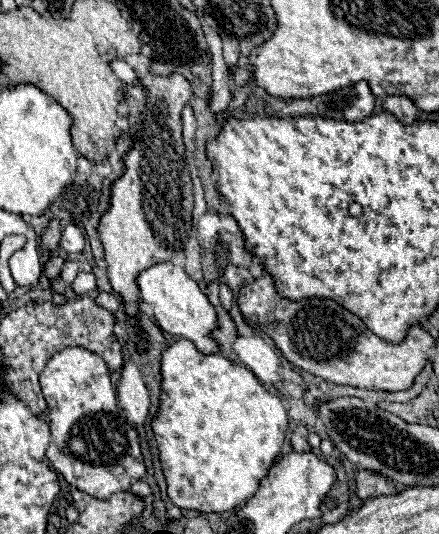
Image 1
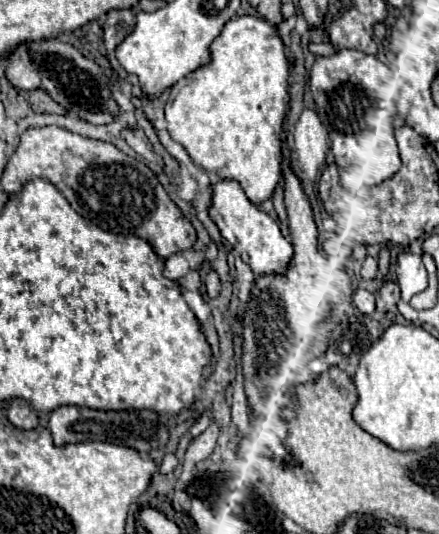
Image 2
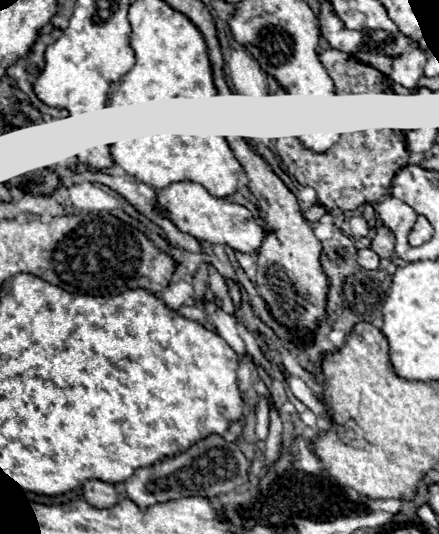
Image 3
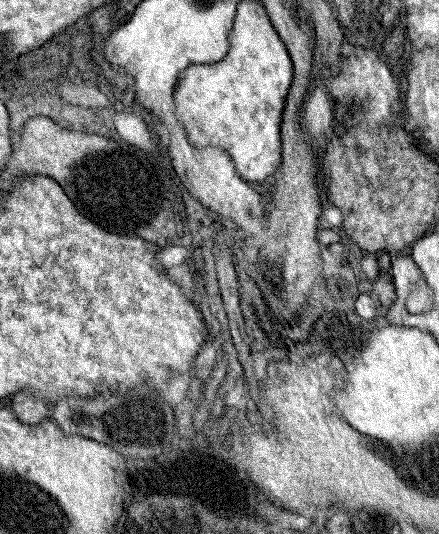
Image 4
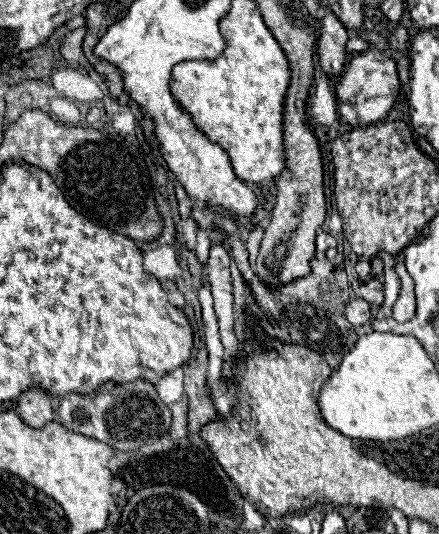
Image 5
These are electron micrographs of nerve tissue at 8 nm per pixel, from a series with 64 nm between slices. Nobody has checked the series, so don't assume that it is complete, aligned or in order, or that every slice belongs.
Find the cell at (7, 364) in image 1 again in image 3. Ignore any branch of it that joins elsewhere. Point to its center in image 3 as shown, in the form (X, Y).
(360, 169)

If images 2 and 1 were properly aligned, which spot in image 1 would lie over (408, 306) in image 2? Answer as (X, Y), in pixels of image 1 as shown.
(30, 238)

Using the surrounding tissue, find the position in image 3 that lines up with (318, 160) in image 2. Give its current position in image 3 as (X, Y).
(271, 143)

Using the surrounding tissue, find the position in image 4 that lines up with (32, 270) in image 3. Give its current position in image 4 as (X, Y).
(57, 178)

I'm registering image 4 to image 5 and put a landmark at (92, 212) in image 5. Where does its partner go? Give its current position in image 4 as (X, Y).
(102, 219)

